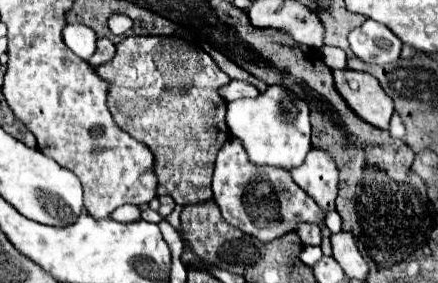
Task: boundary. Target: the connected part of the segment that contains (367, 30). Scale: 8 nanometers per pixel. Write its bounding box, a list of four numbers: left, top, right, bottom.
[350,20,402,64]

